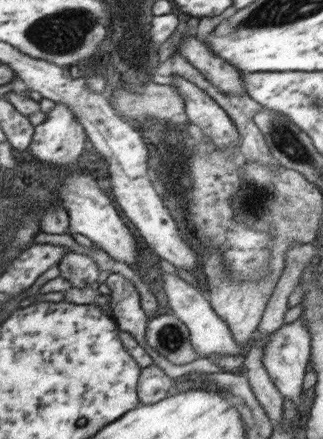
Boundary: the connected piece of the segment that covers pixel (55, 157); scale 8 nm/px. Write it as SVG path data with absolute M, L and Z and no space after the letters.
M55 103L54 108L46 114L47 118L39 125L34 126L33 138L28 146L28 152L39 162L49 162L51 166L73 166L81 158L81 150L85 148L87 137L82 122L75 118L70 106Z

